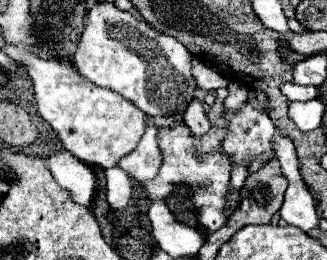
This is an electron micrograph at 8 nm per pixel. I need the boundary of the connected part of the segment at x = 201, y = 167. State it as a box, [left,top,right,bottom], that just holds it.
[147,124,232,232]

